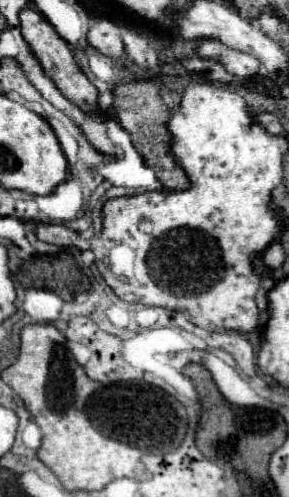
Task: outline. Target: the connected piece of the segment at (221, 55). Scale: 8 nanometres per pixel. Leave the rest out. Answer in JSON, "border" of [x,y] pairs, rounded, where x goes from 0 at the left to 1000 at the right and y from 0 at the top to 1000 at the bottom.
{"border":[[[702,80],[689,93],[689,113],[716,113],[765,125],[820,157],[869,157],[903,145],[903,125],[889,117],[820,105],[751,80]]]}

